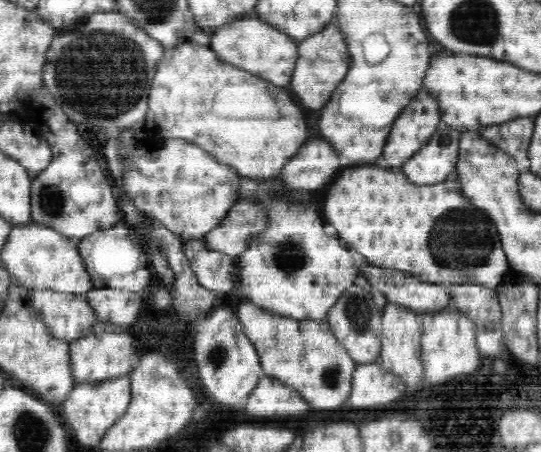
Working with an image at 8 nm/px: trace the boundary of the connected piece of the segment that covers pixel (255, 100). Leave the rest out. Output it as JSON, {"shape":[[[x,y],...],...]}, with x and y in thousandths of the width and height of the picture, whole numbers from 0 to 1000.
{"shape":[[[355,91],[305,104],[301,131],[279,186],[274,250],[266,268],[275,294],[299,308],[342,308],[390,336],[409,361],[434,369],[445,392],[488,400],[518,385],[525,365],[567,312],[567,268],[534,206],[449,150],[416,139],[386,102]]]}

